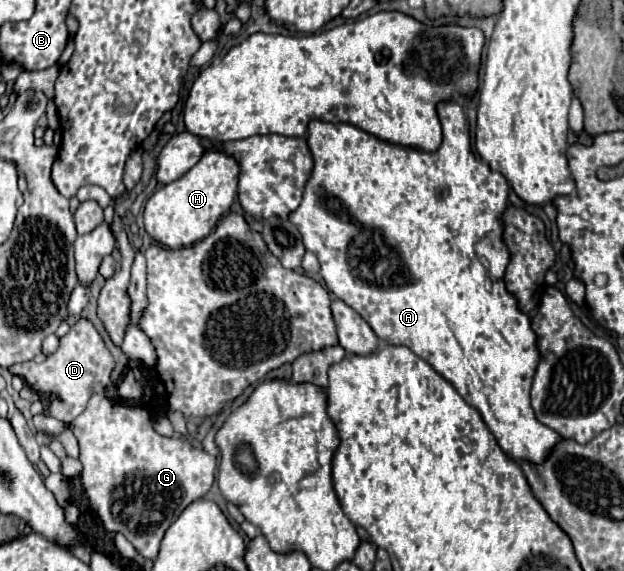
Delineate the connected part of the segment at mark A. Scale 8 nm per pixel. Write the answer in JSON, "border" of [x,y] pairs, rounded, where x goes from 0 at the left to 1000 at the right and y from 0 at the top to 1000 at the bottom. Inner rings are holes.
{"border":[[[715,175],[715,179],[699,182],[699,196],[702,196],[708,231],[712,231],[712,245],[699,266],[670,266],[670,259],[651,259],[651,256],[615,249],[615,245],[609,245],[609,242],[603,242],[603,238],[596,238],[564,217],[548,217],[548,214],[529,217],[529,214],[516,214],[516,210],[497,210],[490,249],[494,249],[494,263],[503,280],[503,294],[500,294],[500,305],[497,305],[490,326],[487,326],[484,357],[471,371],[465,371],[462,385],[481,403],[490,438],[506,445],[506,452],[513,455],[513,466],[516,466],[513,483],[522,494],[522,504],[529,511],[535,511],[545,525],[551,525],[561,539],[567,539],[599,574],[599,585],[609,595],[654,606],[667,623],[679,627],[708,662],[715,662],[731,680],[731,687],[747,701],[747,708],[753,708],[756,715],[763,715],[769,722],[776,743],[782,746],[782,753],[795,767],[798,781],[804,785],[804,792],[817,806],[824,806],[824,809],[843,806],[849,813],[869,813],[869,809],[875,809],[885,785],[901,767],[894,757],[888,757],[885,750],[862,739],[856,729],[856,718],[849,711],[853,662],[859,655],[859,641],[865,630],[865,616],[862,616],[862,602],[859,602],[862,588],[853,578],[849,557],[830,539],[830,522],[824,515],[817,515],[808,497],[808,473],[817,459],[817,441],[804,420],[804,410],[808,410],[804,375],[814,361],[817,326],[804,305],[788,301],[769,277],[760,273],[756,256],[750,249],[753,245],[750,207],[747,207],[740,186],[731,175]]]}

